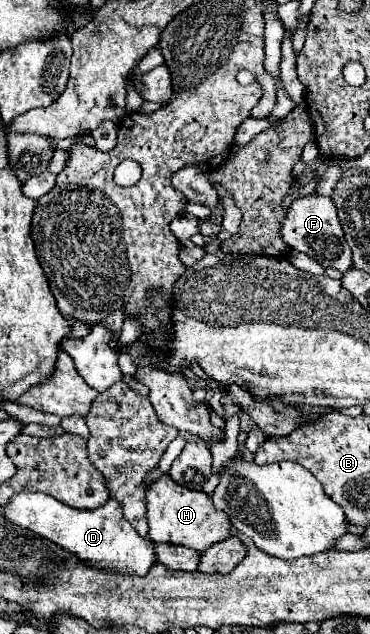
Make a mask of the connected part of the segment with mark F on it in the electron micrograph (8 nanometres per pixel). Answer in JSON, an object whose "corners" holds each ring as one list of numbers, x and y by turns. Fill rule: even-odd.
{"corners":[[300,196,292,202,292,206,286,212,286,218,282,220,282,240,296,252,308,254,310,258,318,260,324,268,332,266,340,272,346,272,352,268,352,252,350,246,344,240,342,226,338,222,336,206,330,198,324,196]]}

